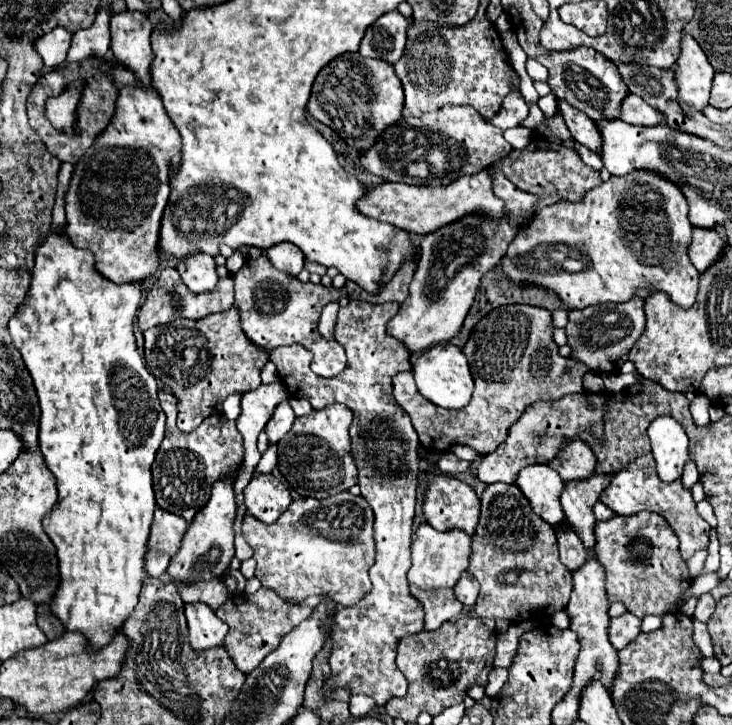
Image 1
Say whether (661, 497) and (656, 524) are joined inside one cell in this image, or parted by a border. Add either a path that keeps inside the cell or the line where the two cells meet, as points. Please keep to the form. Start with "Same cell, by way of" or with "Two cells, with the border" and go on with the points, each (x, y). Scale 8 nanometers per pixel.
Two cells, with the border (630, 516), (637, 515), (642, 511), (659, 513), (662, 517), (666, 518), (670, 527), (674, 529), (674, 533), (678, 536), (679, 541)

